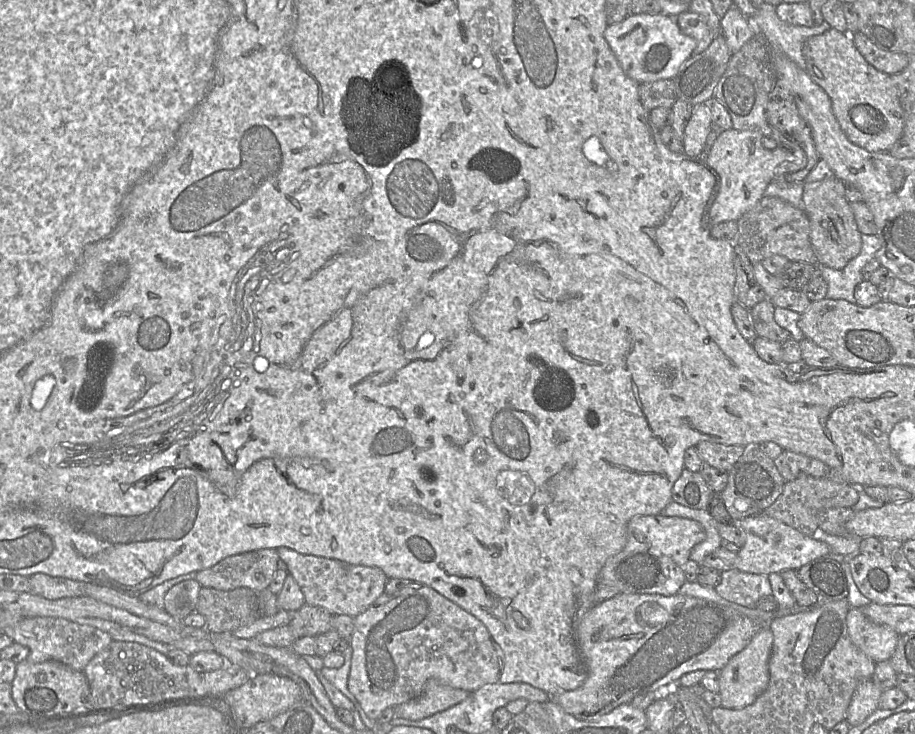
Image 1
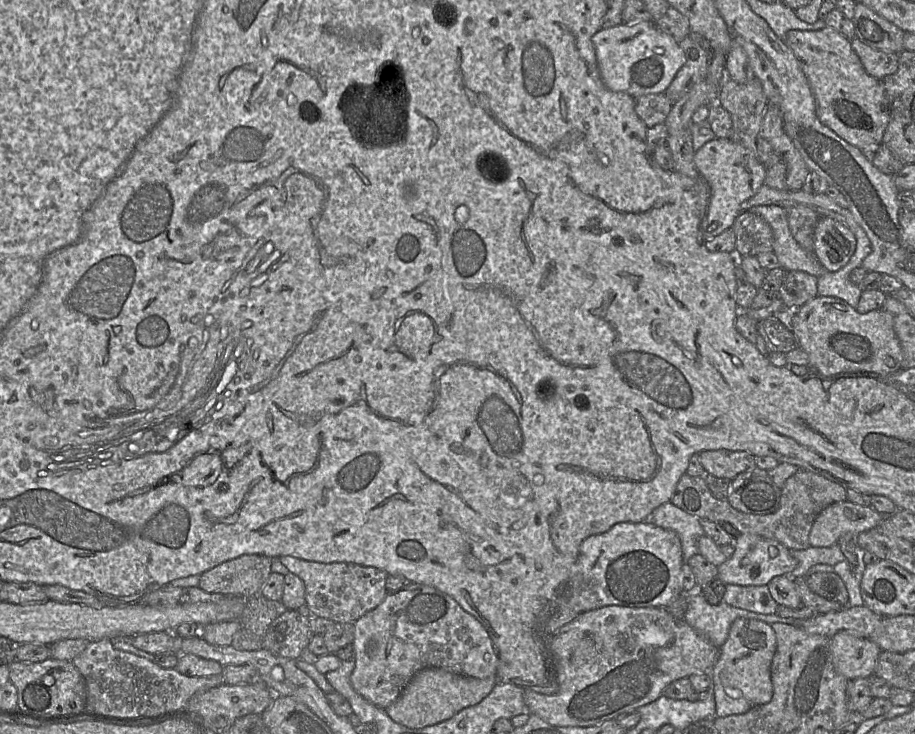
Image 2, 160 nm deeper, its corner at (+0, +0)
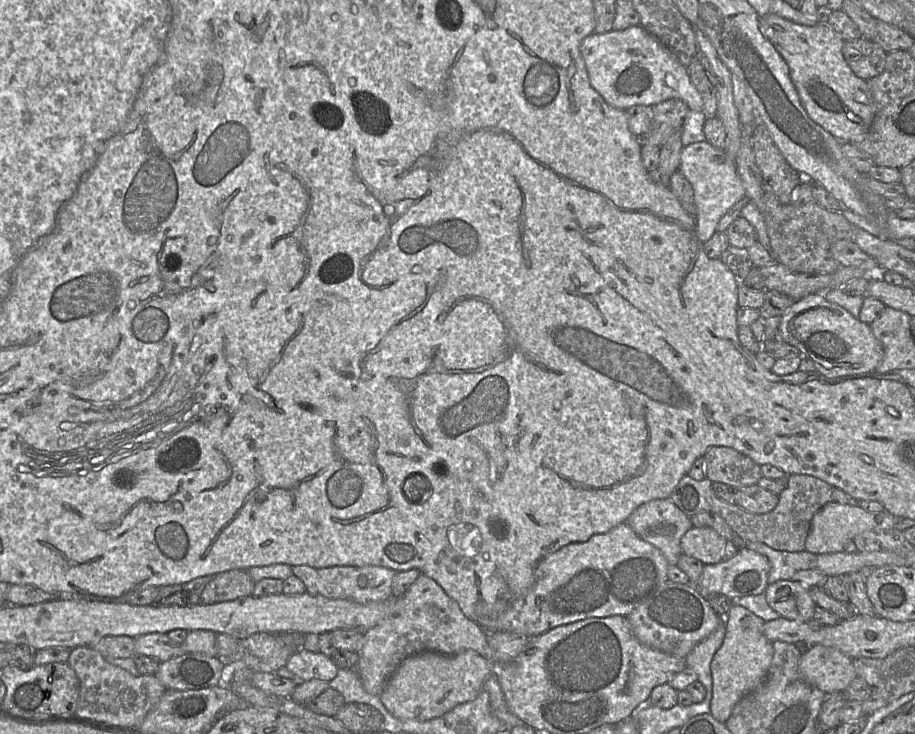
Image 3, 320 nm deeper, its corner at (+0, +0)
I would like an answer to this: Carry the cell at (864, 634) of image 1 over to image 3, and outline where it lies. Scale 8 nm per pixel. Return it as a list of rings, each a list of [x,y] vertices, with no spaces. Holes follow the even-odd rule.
[[[822,644],[803,648],[799,672],[825,694],[843,692],[857,677],[853,659],[840,650]]]

